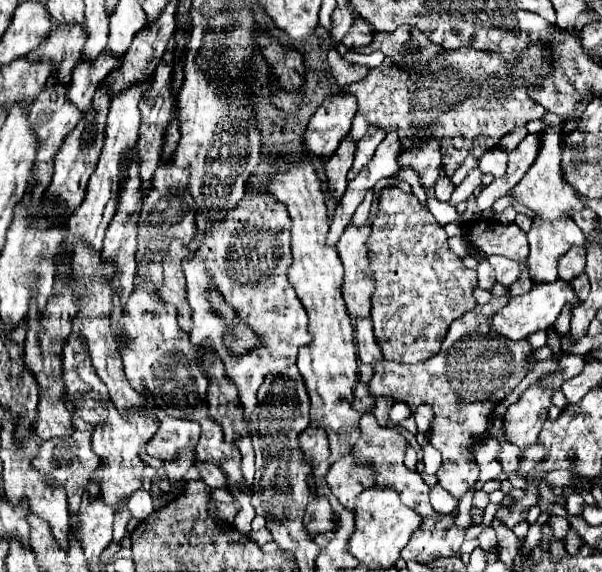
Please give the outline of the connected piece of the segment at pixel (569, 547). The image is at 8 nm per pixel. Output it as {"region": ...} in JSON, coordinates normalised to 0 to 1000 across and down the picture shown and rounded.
{"region":[[[947,921],[944,939],[940,939],[940,963],[944,963],[947,970],[957,970],[957,967],[963,963],[963,956],[967,956],[967,942],[963,942],[963,935],[953,928],[953,921]]]}

